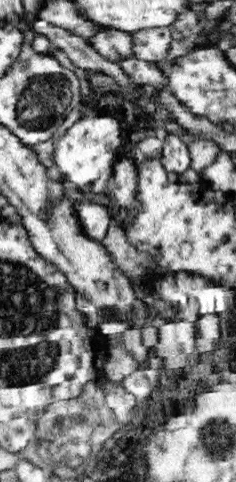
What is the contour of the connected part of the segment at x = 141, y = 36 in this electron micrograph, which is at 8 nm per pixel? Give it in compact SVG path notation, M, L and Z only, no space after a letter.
M169 27L141 29L131 35L132 54L137 58L157 64L167 56L172 41Z

